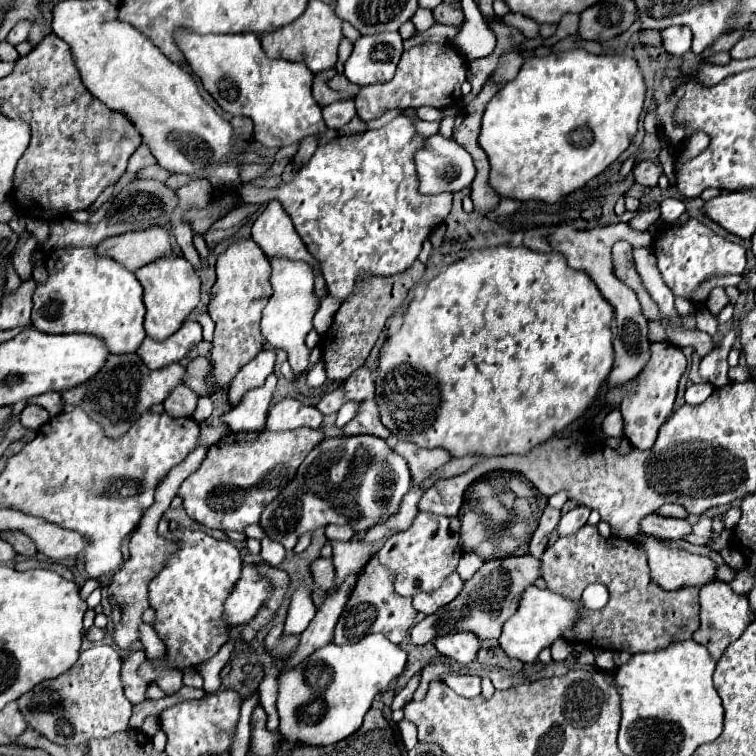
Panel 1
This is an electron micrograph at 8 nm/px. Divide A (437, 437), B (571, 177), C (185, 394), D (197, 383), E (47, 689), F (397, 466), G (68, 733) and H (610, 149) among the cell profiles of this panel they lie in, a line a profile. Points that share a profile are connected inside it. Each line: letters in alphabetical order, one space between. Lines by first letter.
A
B H
C
D
E G
F

